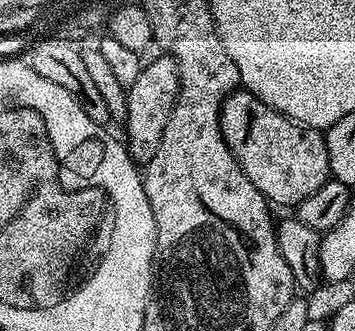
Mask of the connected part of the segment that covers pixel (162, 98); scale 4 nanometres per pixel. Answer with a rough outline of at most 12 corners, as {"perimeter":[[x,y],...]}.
{"perimeter":[[160,54],[126,90],[126,147],[147,166],[180,96],[176,62]]}

